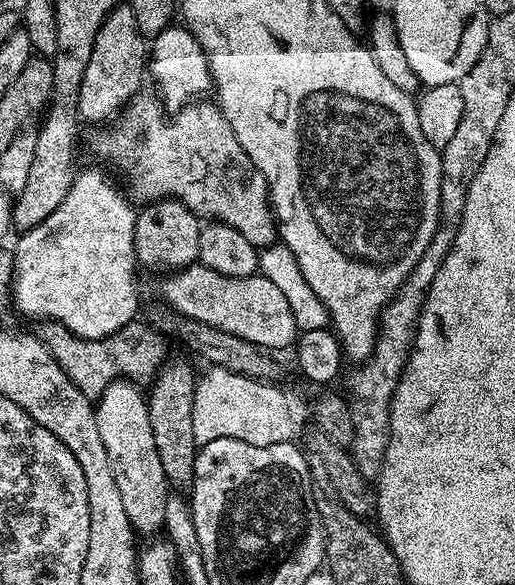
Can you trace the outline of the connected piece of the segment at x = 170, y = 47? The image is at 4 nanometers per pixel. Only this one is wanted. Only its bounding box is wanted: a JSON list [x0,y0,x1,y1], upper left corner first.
[147,24,213,112]

